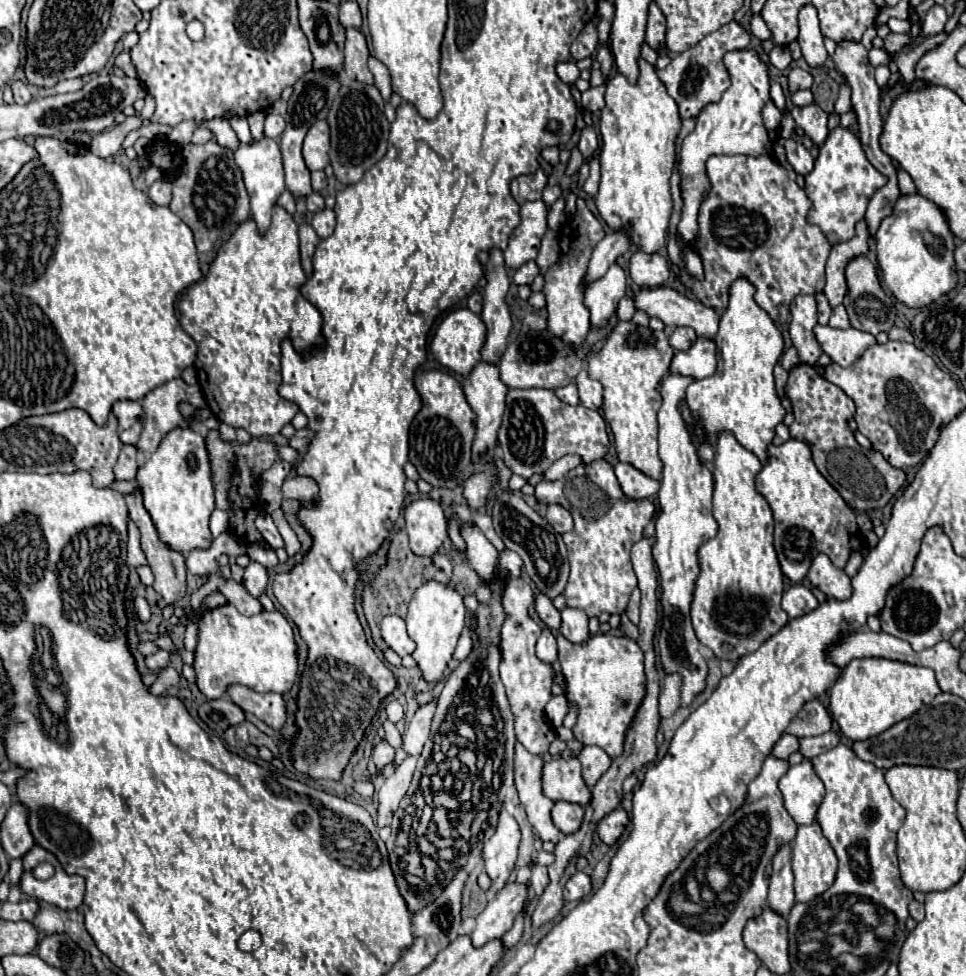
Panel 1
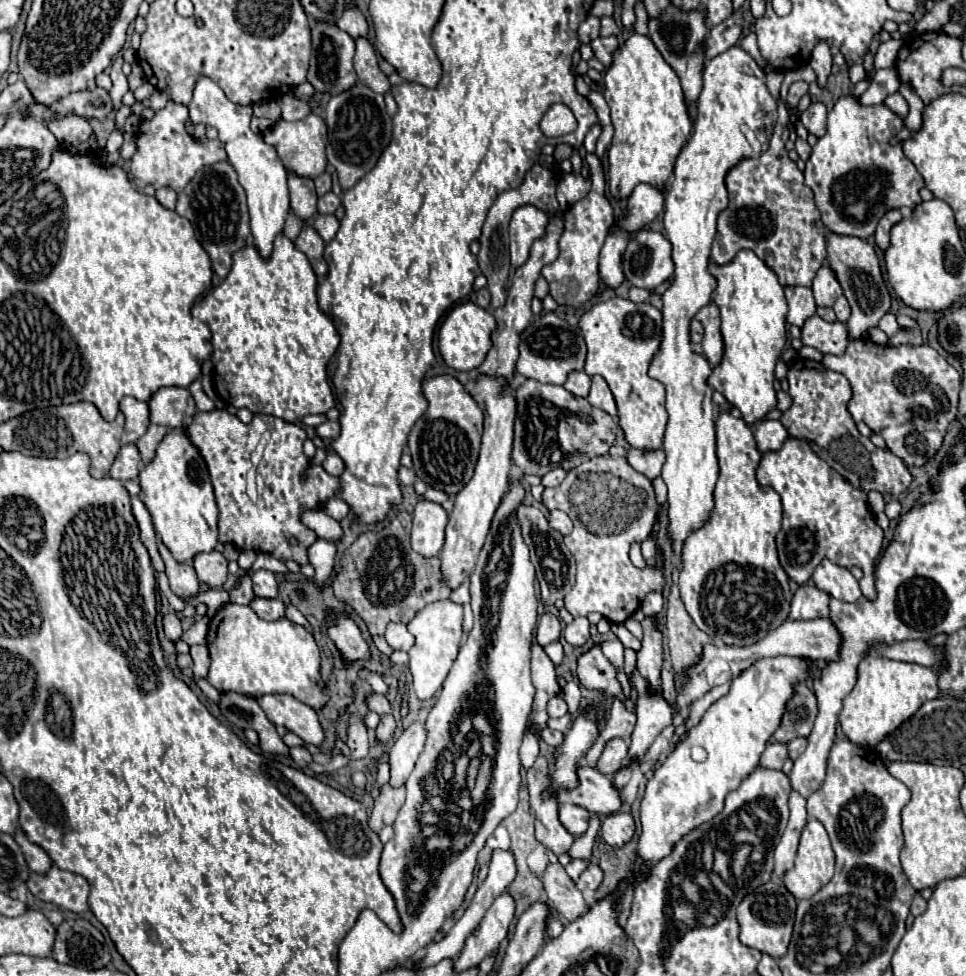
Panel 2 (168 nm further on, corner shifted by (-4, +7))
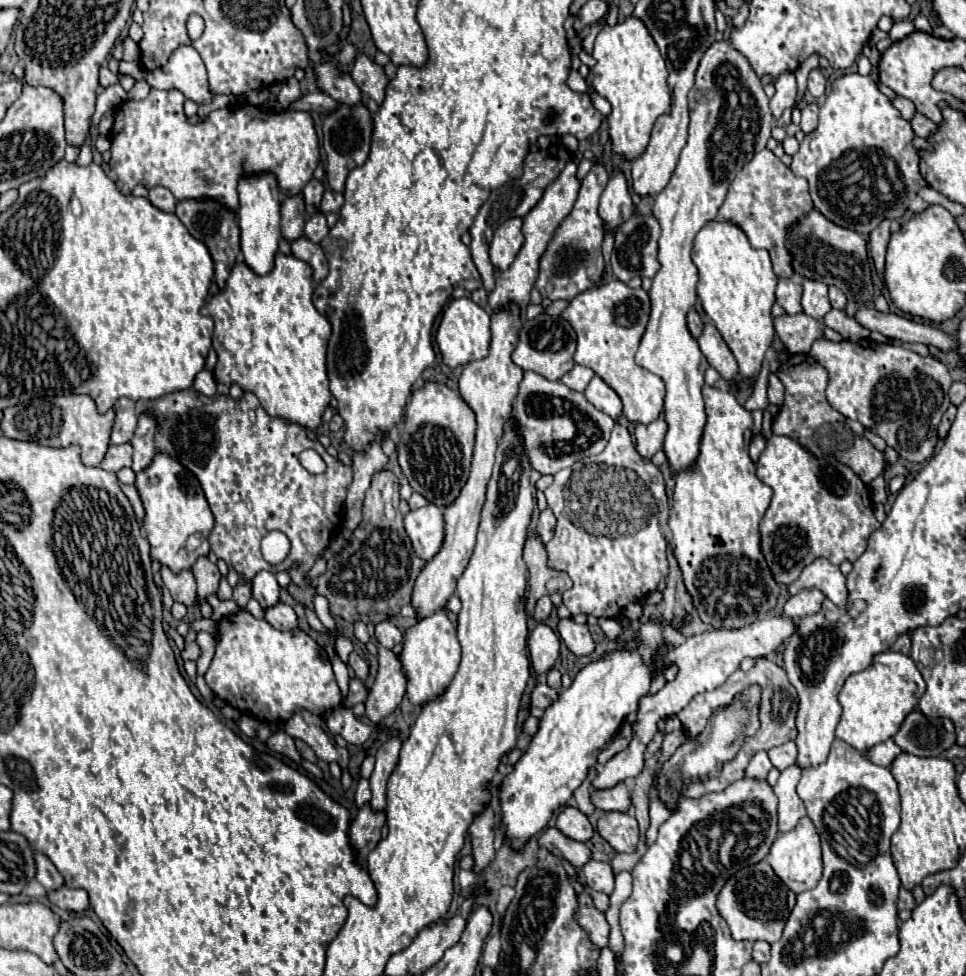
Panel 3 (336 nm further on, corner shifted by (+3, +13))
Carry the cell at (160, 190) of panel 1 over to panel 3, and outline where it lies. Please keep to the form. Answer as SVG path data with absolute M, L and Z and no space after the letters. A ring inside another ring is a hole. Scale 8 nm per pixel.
M154 187L150 189L150 195L148 195L150 203L154 207L158 207L160 211L168 211L168 213L174 213L174 205L176 205L176 199L174 195L166 189L166 187Z

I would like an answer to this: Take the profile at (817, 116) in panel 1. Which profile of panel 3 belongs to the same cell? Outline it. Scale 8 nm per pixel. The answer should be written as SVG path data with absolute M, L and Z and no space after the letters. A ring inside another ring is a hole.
M802 105L802 121L800 121L800 129L804 133L810 133L816 129L818 125L818 105Z

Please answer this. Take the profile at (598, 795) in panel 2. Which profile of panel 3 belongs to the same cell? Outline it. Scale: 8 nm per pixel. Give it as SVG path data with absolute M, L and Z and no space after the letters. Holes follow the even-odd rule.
M618 783L612 789L604 789L604 791L592 791L590 793L594 807L602 809L602 811L628 811L632 807L632 799L628 793L628 787L624 783Z

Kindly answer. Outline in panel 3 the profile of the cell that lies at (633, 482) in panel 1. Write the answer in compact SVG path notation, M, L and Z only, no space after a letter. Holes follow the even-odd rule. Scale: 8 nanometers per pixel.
M664 411L650 425L638 425L636 431L634 431L634 435L636 435L636 451L644 459L652 459L652 455L662 447L662 441L666 437Z

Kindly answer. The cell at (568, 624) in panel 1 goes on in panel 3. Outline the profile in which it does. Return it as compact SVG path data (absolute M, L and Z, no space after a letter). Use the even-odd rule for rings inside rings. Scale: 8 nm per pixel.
M560 619L560 637L574 655L590 655L594 651L594 641L586 625L578 625L572 619Z

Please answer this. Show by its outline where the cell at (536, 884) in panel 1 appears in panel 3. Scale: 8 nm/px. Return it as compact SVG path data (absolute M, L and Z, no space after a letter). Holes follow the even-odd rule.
M578 893L578 911L576 911L576 915L578 915L578 923L588 931L592 943L598 945L598 947L606 947L610 925L606 921L604 913L600 909L596 909L590 895Z

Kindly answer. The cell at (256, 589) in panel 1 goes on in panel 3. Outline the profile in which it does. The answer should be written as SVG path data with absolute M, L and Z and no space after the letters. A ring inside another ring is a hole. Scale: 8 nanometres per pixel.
M260 571L252 579L252 597L262 605L262 609L274 607L280 601L280 585L270 571Z

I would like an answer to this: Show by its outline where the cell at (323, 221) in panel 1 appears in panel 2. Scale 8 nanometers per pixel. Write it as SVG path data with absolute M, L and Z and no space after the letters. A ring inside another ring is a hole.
M317 215L315 217L315 223L313 227L317 229L317 233L325 239L325 241L331 241L339 229L339 221L335 215Z

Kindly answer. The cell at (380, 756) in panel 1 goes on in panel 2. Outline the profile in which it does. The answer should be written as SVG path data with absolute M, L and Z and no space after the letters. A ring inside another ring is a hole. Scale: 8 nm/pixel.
M383 715L381 723L377 727L377 739L381 743L389 743L393 739L393 735L395 735L395 719L393 719L393 715Z

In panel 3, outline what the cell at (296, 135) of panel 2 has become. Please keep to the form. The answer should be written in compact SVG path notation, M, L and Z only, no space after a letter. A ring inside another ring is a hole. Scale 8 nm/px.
M150 89L146 99L140 101L124 101L114 113L114 127L110 131L110 153L112 161L108 163L110 169L116 173L120 191L124 195L132 193L136 185L144 185L146 189L152 187L166 187L172 191L176 201L186 201L194 197L210 197L220 205L226 205L232 213L238 209L238 181L240 177L260 175L260 173L274 173L278 187L284 195L298 195L304 185L312 179L312 173L320 161L318 137L312 125L312 117L306 111L266 111L254 105L238 105L212 111L204 121L190 123L182 105L184 95L178 89Z

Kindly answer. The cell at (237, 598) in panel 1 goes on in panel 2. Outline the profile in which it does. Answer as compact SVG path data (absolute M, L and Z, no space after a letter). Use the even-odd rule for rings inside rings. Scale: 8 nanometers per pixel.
M253 597L249 607L265 621L273 621L273 619L281 619L285 617L283 613L283 601L281 599L261 599L261 597Z

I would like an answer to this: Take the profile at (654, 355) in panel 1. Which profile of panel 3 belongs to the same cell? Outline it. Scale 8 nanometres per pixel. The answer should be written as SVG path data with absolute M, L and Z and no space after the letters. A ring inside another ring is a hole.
M612 279L576 295L562 311L562 317L574 327L578 335L574 361L594 369L596 375L602 377L620 395L624 403L622 415L626 419L634 421L636 425L654 421L664 409L664 381L634 361L634 353L650 317L648 293L642 287L632 289L626 283Z

